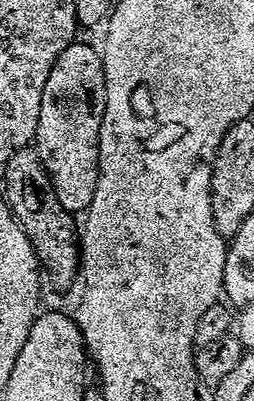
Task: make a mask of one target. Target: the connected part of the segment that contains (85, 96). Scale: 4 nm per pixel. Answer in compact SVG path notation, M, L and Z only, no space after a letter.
M72 42L53 62L49 79L41 93L41 115L37 118L37 130L33 147L39 153L39 161L53 182L57 202L72 214L86 213L93 202L93 190L97 190L99 177L99 139L101 122L105 118L105 70L100 49L91 44Z

